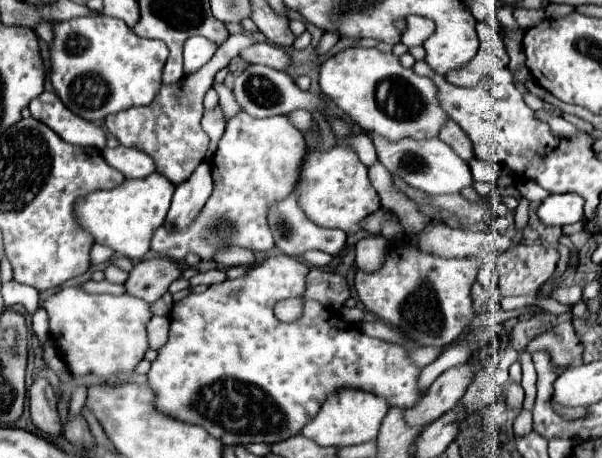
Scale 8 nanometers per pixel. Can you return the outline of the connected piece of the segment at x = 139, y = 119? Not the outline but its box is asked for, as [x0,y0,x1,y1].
[104,35,254,185]

